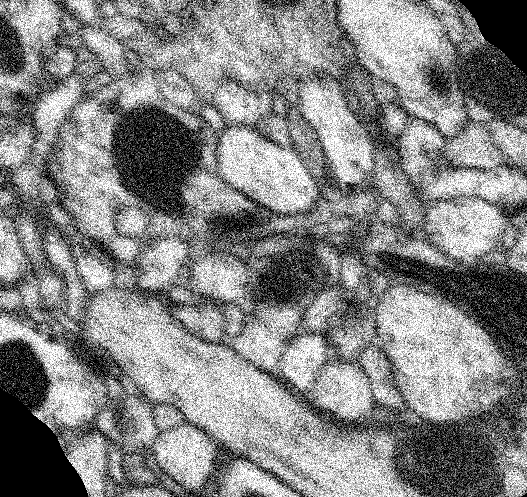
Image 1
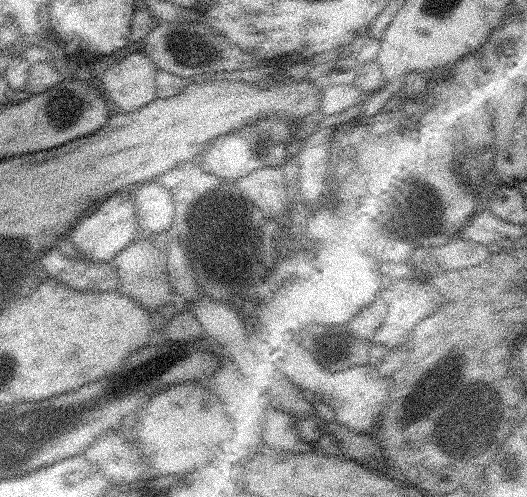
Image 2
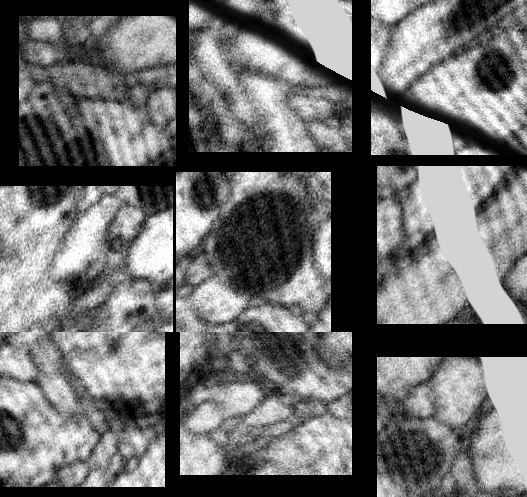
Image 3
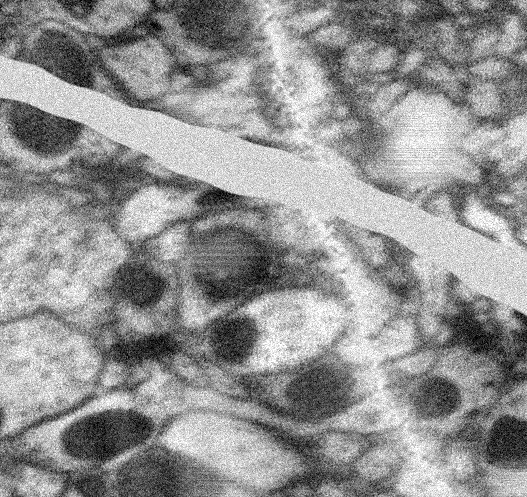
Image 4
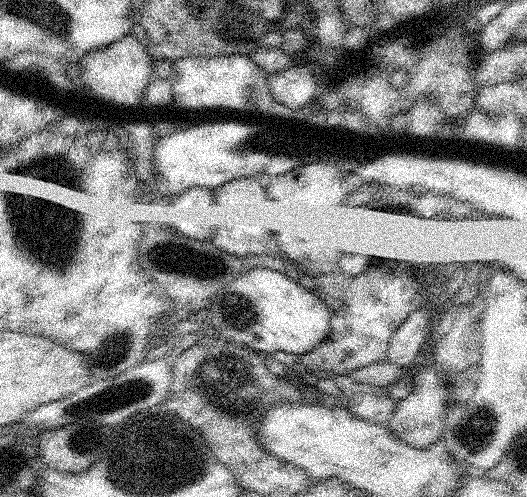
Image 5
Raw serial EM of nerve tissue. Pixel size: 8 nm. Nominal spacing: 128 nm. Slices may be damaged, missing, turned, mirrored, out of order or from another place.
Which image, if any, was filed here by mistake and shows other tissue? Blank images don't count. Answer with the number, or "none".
none

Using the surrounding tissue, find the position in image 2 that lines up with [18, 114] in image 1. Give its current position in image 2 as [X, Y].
[509, 118]

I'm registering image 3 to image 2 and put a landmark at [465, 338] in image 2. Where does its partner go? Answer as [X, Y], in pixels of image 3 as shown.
[34, 223]

